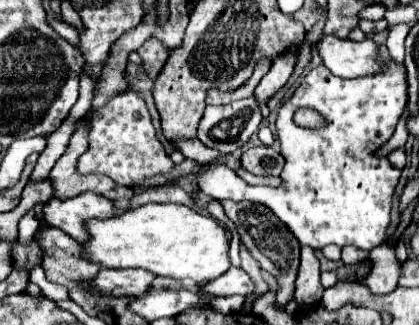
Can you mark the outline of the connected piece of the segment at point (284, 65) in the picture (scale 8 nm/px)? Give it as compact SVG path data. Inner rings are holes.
M298 48L292 50L292 54L280 54L280 58L276 58L276 62L272 64L270 72L256 86L254 98L260 102L260 112L262 112L263 118L268 117L270 114L268 108L270 98L288 82L288 78L294 72L296 62L298 62Z

